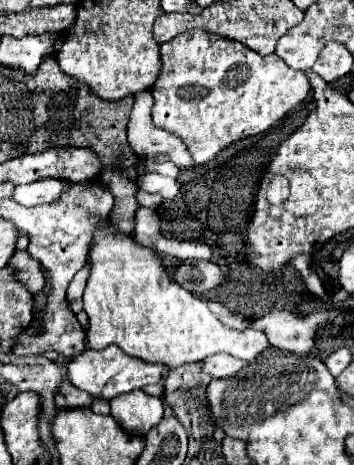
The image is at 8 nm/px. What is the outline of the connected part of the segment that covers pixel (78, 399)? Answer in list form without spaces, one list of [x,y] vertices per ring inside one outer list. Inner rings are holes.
[[[68,379],[62,381],[58,393],[56,393],[56,405],[58,409],[76,409],[76,407],[88,407],[92,403],[92,397],[84,391],[78,391]]]

